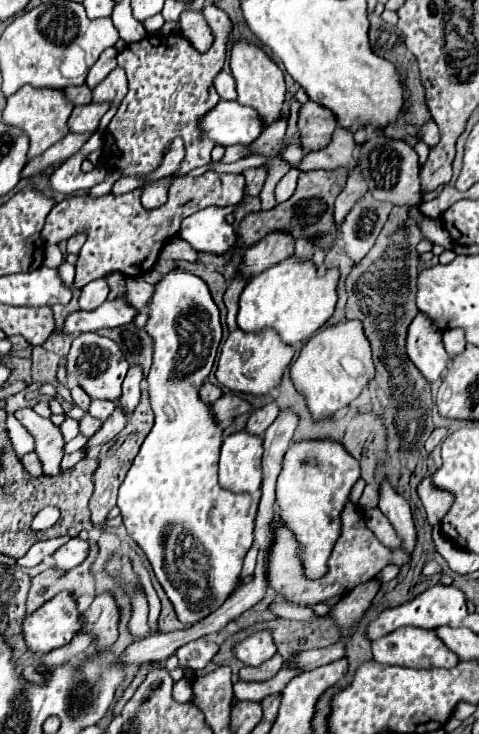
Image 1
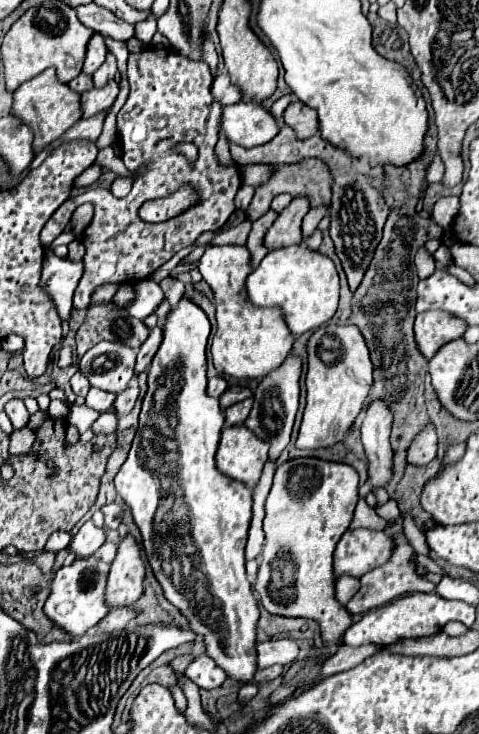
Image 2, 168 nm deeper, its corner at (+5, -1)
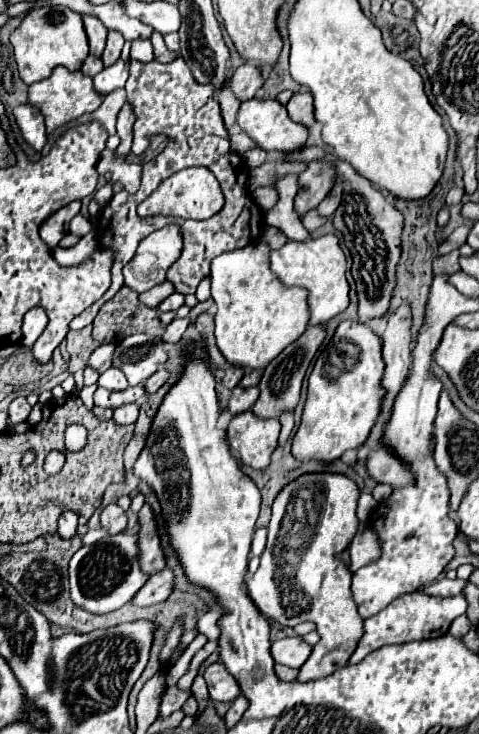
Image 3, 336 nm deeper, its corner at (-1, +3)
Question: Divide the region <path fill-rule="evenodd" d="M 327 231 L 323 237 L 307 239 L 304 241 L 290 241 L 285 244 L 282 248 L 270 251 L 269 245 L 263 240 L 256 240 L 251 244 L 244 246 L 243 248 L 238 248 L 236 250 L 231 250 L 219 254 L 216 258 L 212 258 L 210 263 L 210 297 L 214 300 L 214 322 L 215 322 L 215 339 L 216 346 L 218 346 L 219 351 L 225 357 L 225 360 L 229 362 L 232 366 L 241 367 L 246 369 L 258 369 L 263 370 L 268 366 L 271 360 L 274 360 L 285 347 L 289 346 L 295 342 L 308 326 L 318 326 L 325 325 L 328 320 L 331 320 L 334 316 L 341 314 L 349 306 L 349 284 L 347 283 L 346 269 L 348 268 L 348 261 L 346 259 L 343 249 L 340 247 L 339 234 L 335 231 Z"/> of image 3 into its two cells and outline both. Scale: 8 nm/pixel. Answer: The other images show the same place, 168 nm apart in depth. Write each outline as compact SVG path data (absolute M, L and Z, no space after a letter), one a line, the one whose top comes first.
M327 231L326 234L320 238L307 239L304 241L290 241L282 248L270 251L270 269L280 282L280 285L287 287L297 286L300 287L300 289L307 290L309 326L325 325L328 320L344 312L350 304L350 286L347 283L347 278L345 278L348 261L343 249L340 247L339 234L335 231L331 232L333 234Z
M263 240L219 254L210 263L216 346L232 366L263 370L308 328L307 290L280 285L270 269L270 249Z

